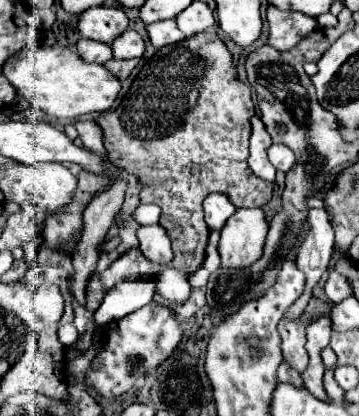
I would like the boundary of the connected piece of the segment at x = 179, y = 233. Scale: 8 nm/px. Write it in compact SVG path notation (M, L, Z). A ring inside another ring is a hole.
M199 32L185 38L181 44L159 48L155 56L143 64L121 104L111 114L103 112L95 118L103 130L107 160L139 178L143 184L143 204L151 202L161 206L163 214L159 224L167 230L175 254L171 268L183 270L187 274L201 268L209 238L201 204L209 192L225 192L237 208L263 206L271 200L273 184L257 178L247 166L253 114L255 106L251 100L251 88L239 80L231 52L215 32Z

